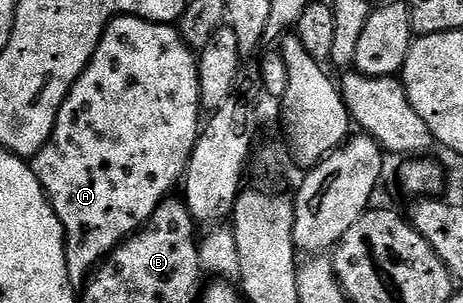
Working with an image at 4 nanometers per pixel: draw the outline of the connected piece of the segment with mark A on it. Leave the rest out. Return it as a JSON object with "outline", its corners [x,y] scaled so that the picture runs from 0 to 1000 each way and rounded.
{"outline":[[[248,53],[235,86],[225,99],[220,132],[207,152],[207,178],[190,205],[190,218],[173,244],[168,267],[156,284],[156,297],[143,317],[143,330],[130,350],[130,376],[121,389],[121,416],[108,446],[108,465],[71,518],[69,551],[86,614],[97,627],[108,657],[108,677],[117,683],[121,719],[130,719],[134,756],[143,776],[143,861],[147,865],[147,904],[151,934],[162,944],[184,941],[190,914],[203,888],[281,779],[328,719],[337,690],[348,680],[352,660],[369,644],[376,617],[387,617],[389,597],[400,584],[402,551],[410,531],[415,495],[428,465],[432,396],[428,409],[428,370],[432,373],[432,284],[428,281],[428,185],[421,162],[408,158],[393,135],[376,79],[339,79],[326,66],[307,66],[298,53]]]}

